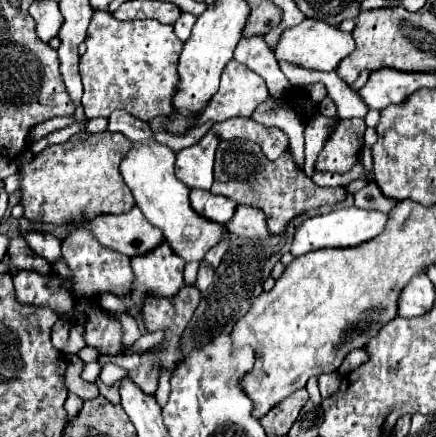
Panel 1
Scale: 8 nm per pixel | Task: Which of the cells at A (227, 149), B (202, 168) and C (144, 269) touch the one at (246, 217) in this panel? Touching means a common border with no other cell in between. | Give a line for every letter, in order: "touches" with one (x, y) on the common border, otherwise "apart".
A: touches (263, 213)
B: apart
C: apart

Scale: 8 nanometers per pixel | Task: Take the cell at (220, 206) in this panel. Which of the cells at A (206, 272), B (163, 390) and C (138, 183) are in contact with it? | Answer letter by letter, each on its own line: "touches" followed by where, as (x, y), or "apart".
A: apart
B: apart
C: touches (200, 213)

